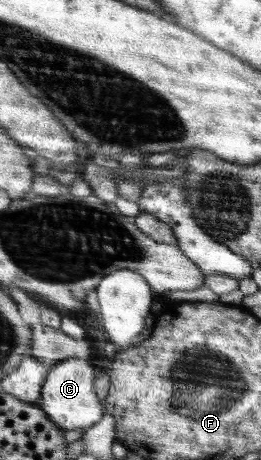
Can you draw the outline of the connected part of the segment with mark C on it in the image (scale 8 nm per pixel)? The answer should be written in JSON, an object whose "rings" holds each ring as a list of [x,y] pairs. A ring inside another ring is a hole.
{"rings":[[[71,357],[60,361],[50,368],[38,406],[46,413],[49,421],[65,431],[91,428],[105,414],[105,410],[101,407],[104,403],[93,391],[93,381],[95,381],[93,367],[87,360]]]}

